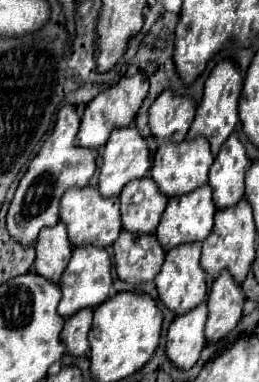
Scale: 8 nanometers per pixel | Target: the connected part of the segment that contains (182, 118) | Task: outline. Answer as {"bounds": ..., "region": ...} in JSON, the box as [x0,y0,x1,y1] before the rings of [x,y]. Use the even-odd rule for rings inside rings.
{"bounds":[149,90,195,142],"region":[[[171,90],[161,96],[149,108],[151,136],[159,142],[183,142],[193,122],[195,104],[185,96],[177,96]]]}

